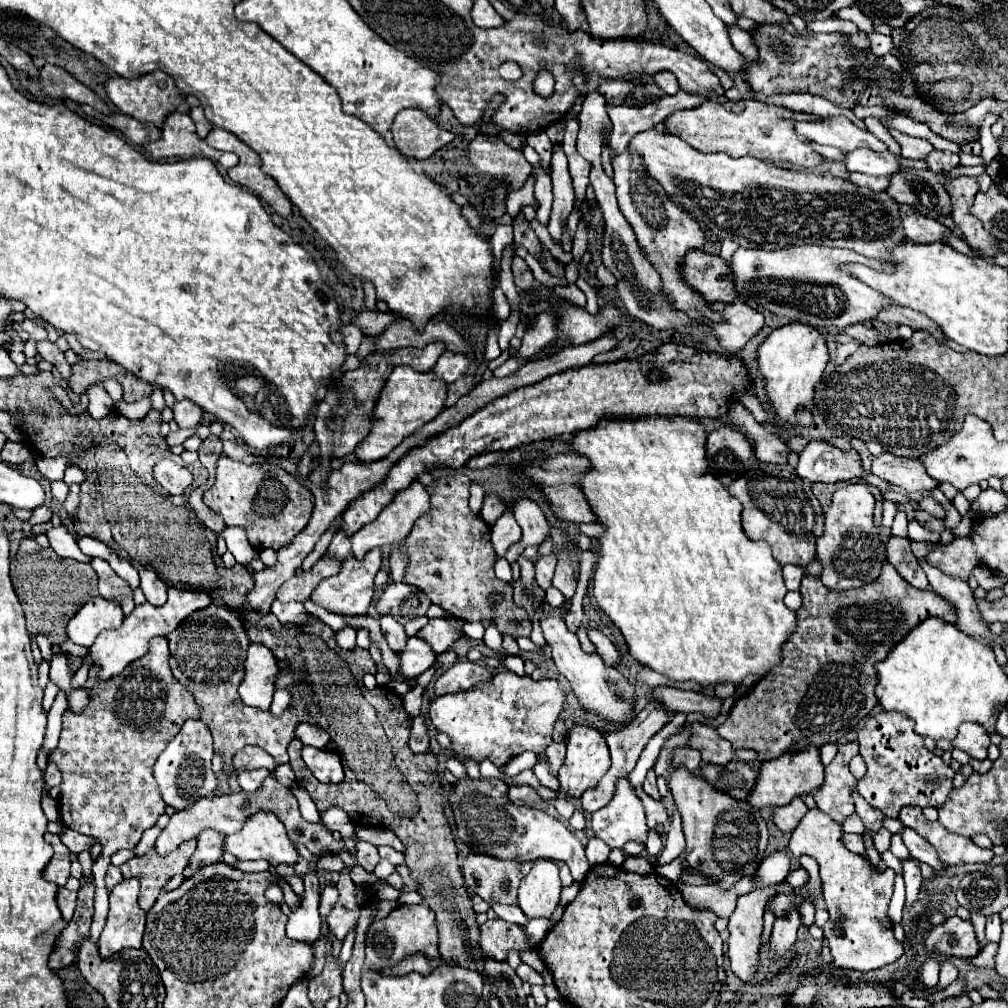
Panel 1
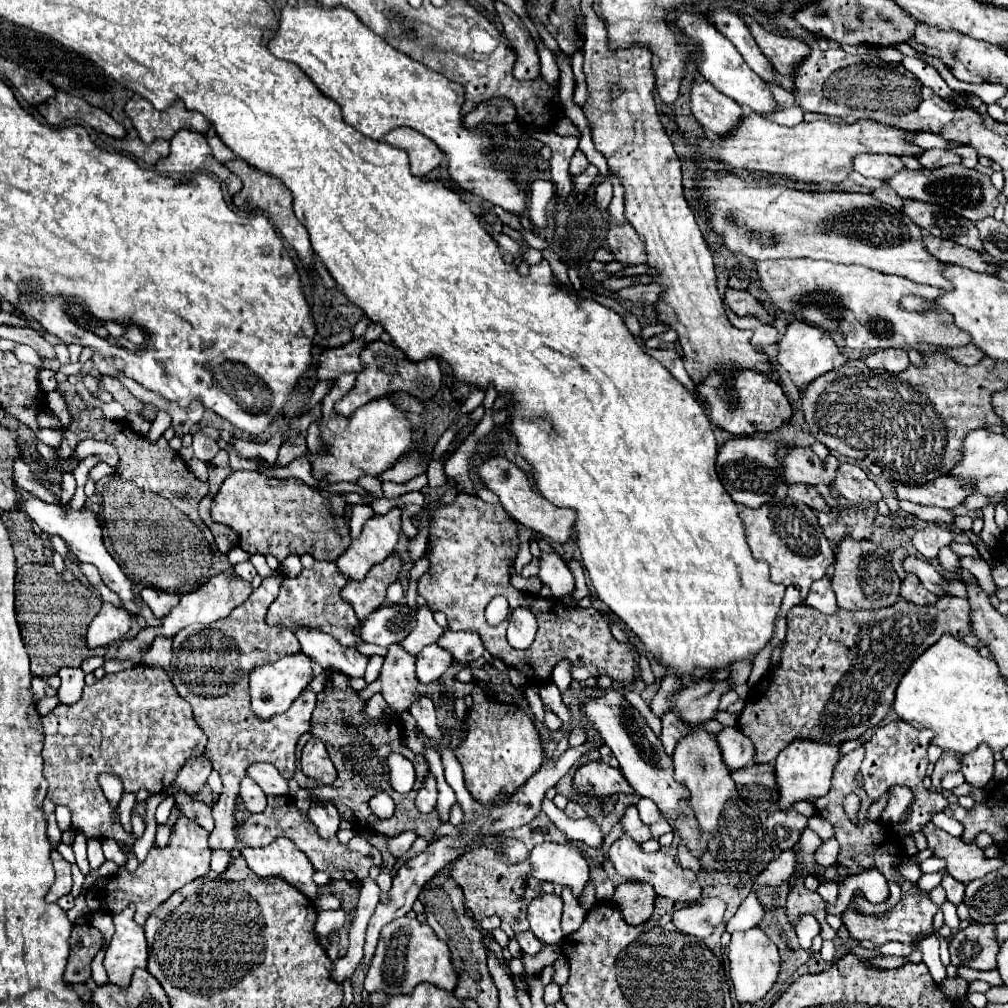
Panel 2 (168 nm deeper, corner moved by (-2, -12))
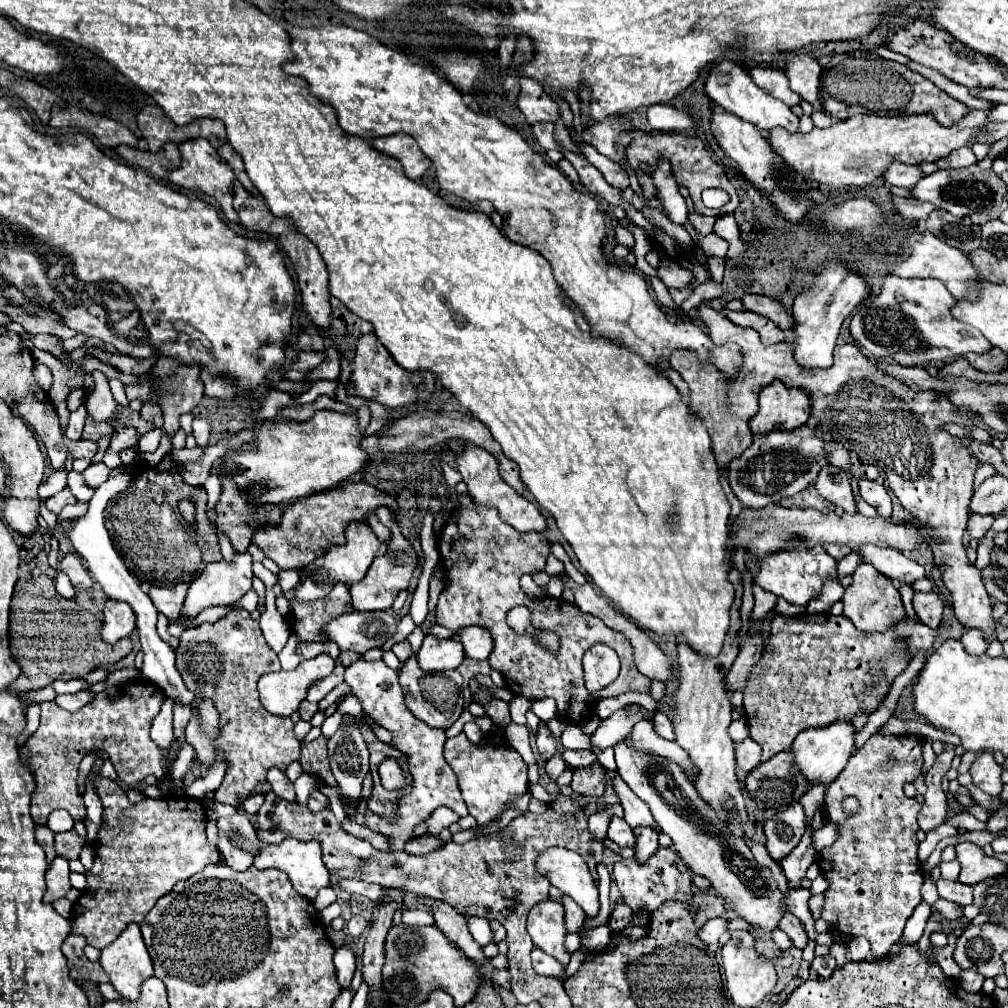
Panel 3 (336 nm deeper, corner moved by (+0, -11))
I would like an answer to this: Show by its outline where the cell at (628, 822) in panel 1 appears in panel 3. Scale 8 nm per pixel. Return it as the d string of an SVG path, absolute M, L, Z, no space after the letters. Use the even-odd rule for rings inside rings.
M658 848L648 862L636 862L634 858L618 858L612 870L614 882L618 884L618 890L622 894L622 900L634 910L640 912L646 908L648 912L654 912L660 902L666 900L680 900L680 902L690 902L692 900L692 872L688 866L684 866L682 858L676 854L672 848ZM660 856L664 856L660 860Z

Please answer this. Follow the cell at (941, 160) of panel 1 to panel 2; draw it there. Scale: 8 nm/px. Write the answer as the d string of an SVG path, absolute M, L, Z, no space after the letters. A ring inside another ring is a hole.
M948 165L940 169L920 169L920 171L910 171L904 169L902 173L894 175L894 179L886 181L902 199L916 199L916 201L926 201L926 203L936 203L942 205L954 213L958 213L964 219L970 221L980 221L990 215L994 215L998 207L998 195L1000 191L992 185L990 177L976 171L976 169L966 169L964 165Z

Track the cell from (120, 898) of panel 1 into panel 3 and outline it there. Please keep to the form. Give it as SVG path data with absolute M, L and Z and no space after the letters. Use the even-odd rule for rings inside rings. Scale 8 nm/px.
M128 924L122 934L102 950L100 964L122 998L138 1000L142 980L154 974L140 926Z

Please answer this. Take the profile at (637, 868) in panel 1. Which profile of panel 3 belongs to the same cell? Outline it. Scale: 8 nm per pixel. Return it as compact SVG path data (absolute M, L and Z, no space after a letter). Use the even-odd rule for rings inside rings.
M618 900L614 904L612 914L610 914L608 926L610 926L612 932L620 932L620 930L624 930L628 926L646 926L648 918L650 918L650 914L632 914L628 910L628 906L624 906L624 902Z

